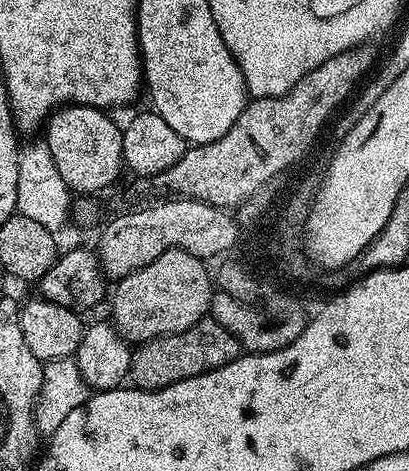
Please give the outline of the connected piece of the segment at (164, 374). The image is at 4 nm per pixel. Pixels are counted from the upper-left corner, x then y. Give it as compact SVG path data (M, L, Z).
M207 317L196 321L196 325L180 333L156 337L146 343L137 344L130 357L128 379L141 391L164 389L181 379L196 377L212 369L220 369L220 365L228 365L243 354L243 351L243 345L235 335L228 333L228 329L224 329L224 325L220 325L212 317Z

